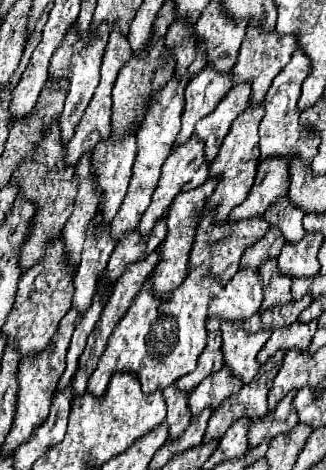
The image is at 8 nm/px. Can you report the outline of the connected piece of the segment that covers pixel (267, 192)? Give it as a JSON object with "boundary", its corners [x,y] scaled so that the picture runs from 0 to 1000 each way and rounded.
{"boundary":[[[822,336],[798,345],[779,396],[761,421],[724,438],[699,468],[767,468],[804,464],[810,451],[853,426],[865,426],[883,409],[883,345],[865,336]]]}

